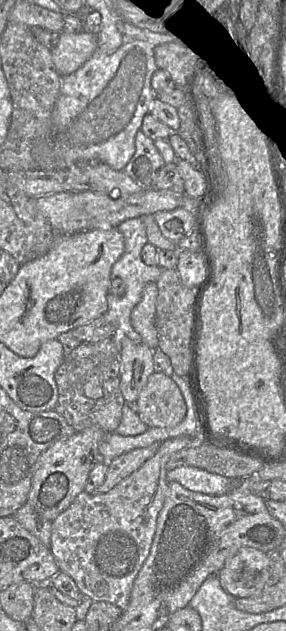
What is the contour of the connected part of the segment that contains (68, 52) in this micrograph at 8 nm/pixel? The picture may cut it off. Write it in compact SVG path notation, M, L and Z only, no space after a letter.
M31 27L34 36L42 44L52 48L52 59L58 74L66 77L78 70L95 52L98 34L91 32L60 34L42 27Z

